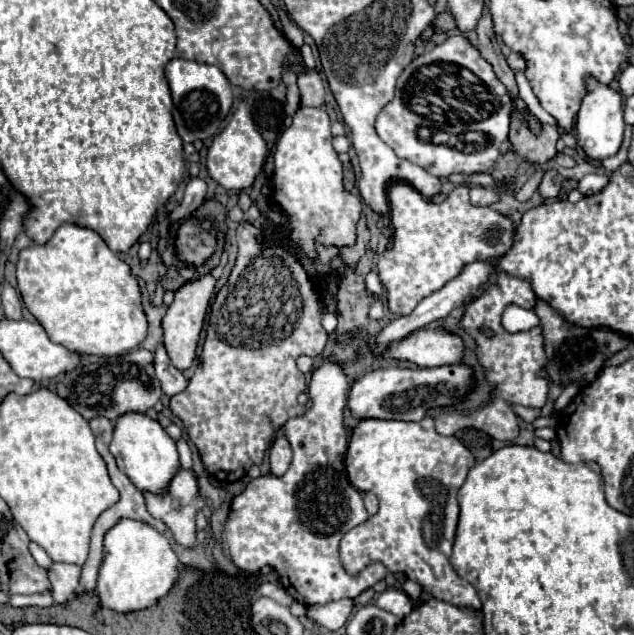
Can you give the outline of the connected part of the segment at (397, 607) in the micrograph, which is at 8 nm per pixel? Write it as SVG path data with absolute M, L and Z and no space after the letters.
M385 589L383 593L379 593L375 605L377 605L379 609L385 609L385 611L389 611L389 613L401 617L401 619L403 619L405 615L409 615L411 609L413 609L411 599L409 599L403 591L397 591L397 589Z

